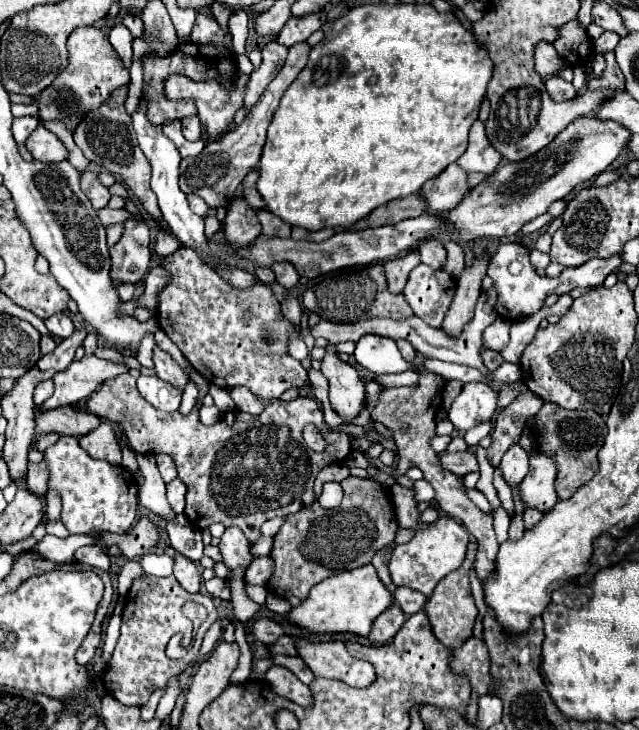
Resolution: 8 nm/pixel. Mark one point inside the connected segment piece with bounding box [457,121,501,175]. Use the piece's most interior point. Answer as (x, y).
(480, 156)

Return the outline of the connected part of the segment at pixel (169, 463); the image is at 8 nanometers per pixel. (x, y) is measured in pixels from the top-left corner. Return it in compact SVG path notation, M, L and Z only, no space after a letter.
M165 453L157 455L157 467L159 467L161 477L165 479L165 483L169 483L171 479L175 479L175 477L177 477L177 467L175 467L175 463L173 463L171 455L165 455Z

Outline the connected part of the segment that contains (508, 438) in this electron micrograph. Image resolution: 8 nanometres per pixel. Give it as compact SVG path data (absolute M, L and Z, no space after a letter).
M525 391L525 395L519 395L511 405L499 411L495 419L495 427L491 431L493 443L487 449L487 457L493 467L501 463L501 457L511 445L519 443L527 419L533 417L541 409L541 405L543 399L539 395L533 395L533 391Z

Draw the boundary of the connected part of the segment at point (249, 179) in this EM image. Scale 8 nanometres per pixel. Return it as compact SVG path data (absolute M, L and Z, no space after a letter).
M251 169L247 173L247 177L243 179L243 199L253 207L253 209L265 209L265 201L261 199L261 195L255 189L255 181L257 181L257 169Z

